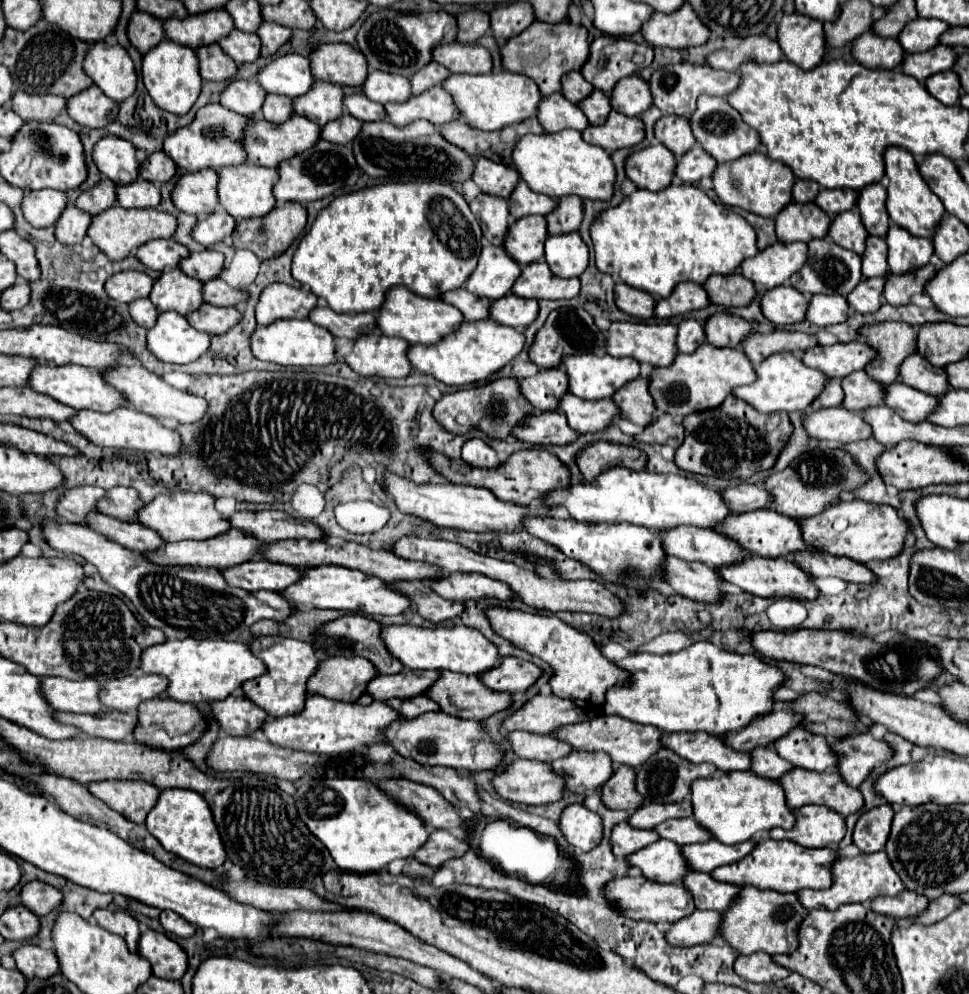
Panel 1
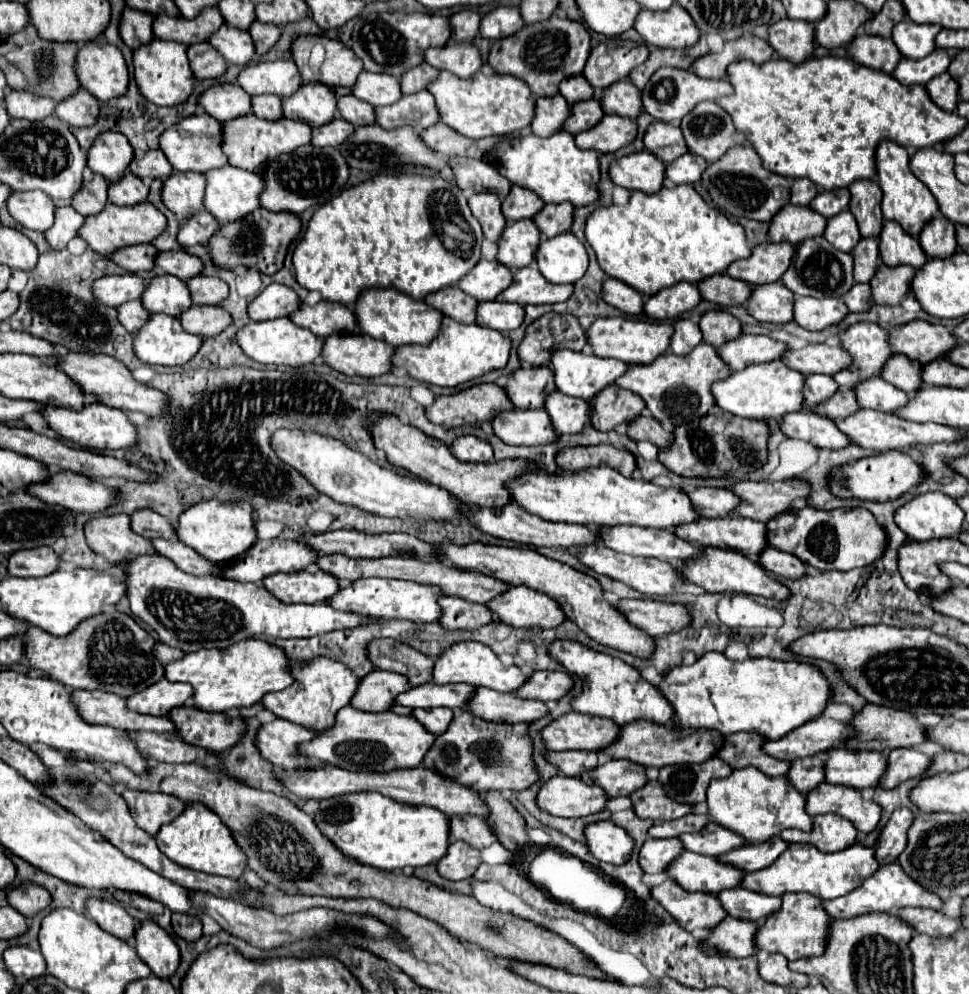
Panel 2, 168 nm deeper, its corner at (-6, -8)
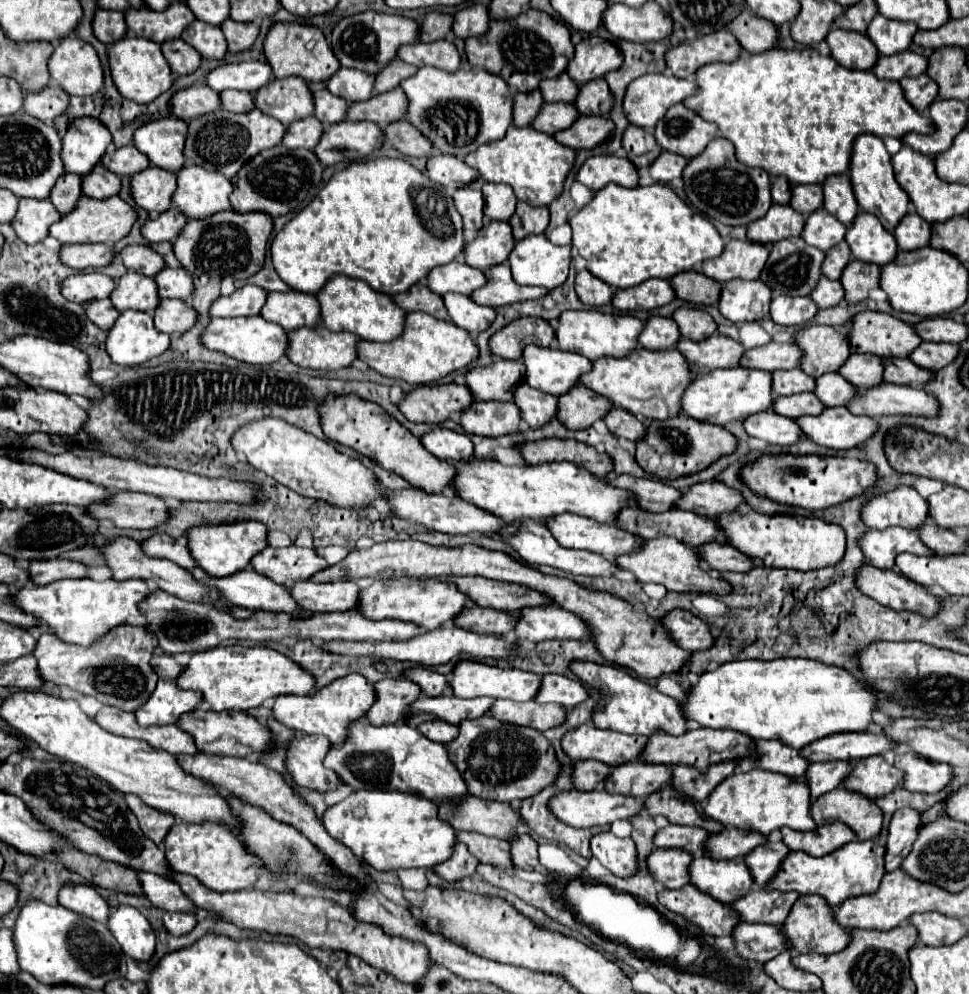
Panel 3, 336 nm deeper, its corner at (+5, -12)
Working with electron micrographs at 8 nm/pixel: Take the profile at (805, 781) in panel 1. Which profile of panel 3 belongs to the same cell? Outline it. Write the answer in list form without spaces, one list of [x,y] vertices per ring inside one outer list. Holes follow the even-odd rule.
[[[837,788],[819,796],[811,806],[811,816],[817,824],[843,822],[861,840],[875,838],[883,822],[883,812],[871,798],[849,792],[847,788]]]

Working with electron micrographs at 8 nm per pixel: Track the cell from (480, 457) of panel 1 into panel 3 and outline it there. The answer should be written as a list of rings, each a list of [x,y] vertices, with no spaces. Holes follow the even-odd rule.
[[[433,428],[421,436],[421,444],[439,460],[459,462],[473,456],[473,444],[467,434],[459,434],[447,428]]]

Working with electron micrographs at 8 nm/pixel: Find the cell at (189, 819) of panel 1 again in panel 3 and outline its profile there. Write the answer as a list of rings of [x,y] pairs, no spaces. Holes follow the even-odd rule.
[[[175,824],[165,838],[165,856],[169,866],[175,872],[195,876],[203,886],[225,892],[225,890],[243,890],[253,886],[259,880],[259,872],[265,868],[265,862],[251,850],[245,848],[231,830],[221,828],[219,824]]]

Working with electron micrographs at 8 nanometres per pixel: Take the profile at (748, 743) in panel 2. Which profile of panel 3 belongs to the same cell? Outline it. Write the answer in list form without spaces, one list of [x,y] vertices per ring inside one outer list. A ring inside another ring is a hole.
[[[759,740],[757,742],[759,748],[759,758],[743,758],[739,760],[739,768],[741,772],[747,772],[751,768],[765,768],[771,772],[781,772],[781,774],[789,774],[789,776],[805,776],[807,768],[809,768],[809,760],[795,748],[777,742],[777,740]]]

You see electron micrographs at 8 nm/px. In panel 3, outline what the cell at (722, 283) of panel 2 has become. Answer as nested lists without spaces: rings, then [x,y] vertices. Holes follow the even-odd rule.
[[[695,270],[681,272],[681,276],[673,276],[669,284],[673,284],[675,296],[685,302],[711,304],[711,306],[717,306],[719,302],[721,284],[703,276],[701,272],[695,272]]]

